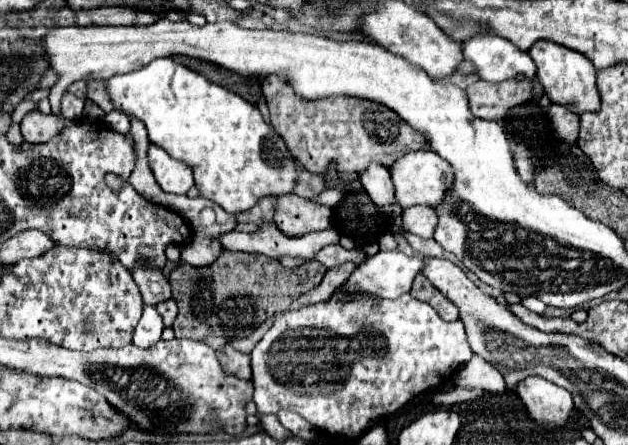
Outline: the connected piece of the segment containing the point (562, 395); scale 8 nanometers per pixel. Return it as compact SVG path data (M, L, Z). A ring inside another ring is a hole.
M525 377L517 383L515 391L537 423L547 423L553 427L565 425L575 411L571 393L543 377Z

